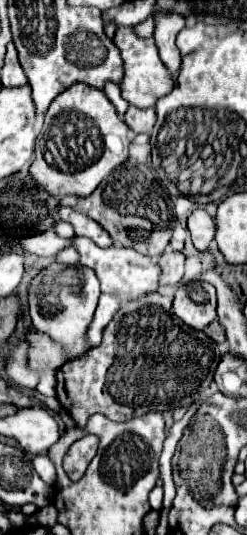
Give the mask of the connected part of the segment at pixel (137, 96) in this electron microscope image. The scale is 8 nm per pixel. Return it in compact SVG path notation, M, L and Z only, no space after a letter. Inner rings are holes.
M118 27L114 43L120 49L120 55L124 61L124 77L120 81L122 97L134 107L154 107L156 101L160 97L164 97L166 93L170 93L174 87L174 79L172 79L170 71L166 71L166 65L158 57L158 49L154 45L154 39L152 37L138 39L138 35L134 35L132 27Z

